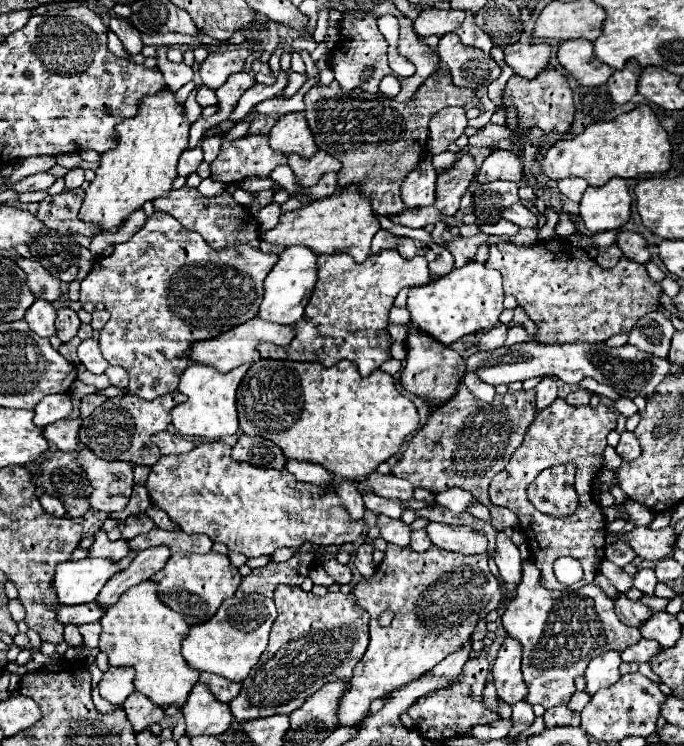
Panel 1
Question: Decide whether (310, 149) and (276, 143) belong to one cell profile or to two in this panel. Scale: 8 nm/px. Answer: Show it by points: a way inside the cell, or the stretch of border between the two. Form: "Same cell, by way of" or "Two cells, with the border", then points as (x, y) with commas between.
Same cell, by way of (294, 141)

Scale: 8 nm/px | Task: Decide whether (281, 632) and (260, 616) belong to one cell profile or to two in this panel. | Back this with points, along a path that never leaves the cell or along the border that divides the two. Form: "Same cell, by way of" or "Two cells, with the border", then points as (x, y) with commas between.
Two cells, with the border (241, 683), (250, 674), (252, 667), (258, 663), (260, 655), (268, 646), (269, 634), (277, 617), (276, 604), (273, 598)

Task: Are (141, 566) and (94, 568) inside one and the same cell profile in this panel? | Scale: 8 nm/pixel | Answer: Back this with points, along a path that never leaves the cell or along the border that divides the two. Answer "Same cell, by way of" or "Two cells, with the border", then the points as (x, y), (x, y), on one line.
Two cells, with the border (95, 602), (98, 593), (106, 584), (106, 581), (108, 579), (111, 579), (120, 570)

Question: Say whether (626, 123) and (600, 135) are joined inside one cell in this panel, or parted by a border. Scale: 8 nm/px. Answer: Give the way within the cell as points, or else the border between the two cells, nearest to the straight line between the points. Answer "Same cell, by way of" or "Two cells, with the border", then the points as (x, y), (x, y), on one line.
Same cell, by way of (612, 129)

